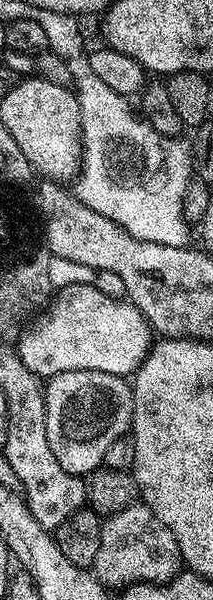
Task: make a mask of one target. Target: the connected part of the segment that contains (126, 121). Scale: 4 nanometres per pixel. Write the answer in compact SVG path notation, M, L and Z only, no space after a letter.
M95 78L88 84L90 106L86 100L78 100L78 126L82 140L80 171L77 173L78 201L92 209L96 214L118 224L136 240L154 242L176 248L187 247L191 243L191 225L184 218L184 190L192 178L190 154L185 147L178 145L174 138L163 138L152 130L152 126L142 119L137 111L130 109L131 101L125 96L116 94L116 90Z

